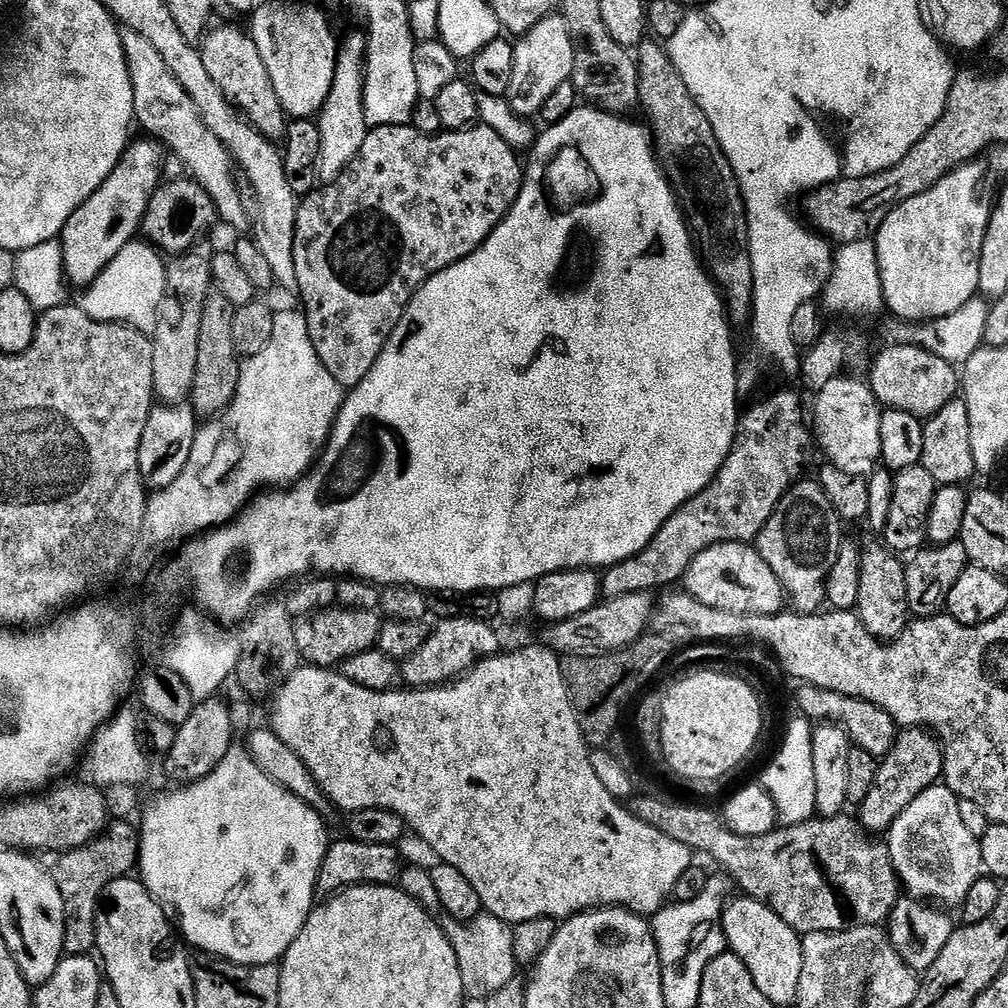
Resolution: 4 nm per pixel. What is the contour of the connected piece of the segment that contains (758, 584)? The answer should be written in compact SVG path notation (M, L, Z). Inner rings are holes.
M748 542L715 544L702 550L702 554L698 554L698 558L694 558L694 562L688 567L688 573L684 576L682 584L688 595L693 596L698 602L734 614L778 614L786 608L784 587L778 582L774 570L766 566L759 552Z

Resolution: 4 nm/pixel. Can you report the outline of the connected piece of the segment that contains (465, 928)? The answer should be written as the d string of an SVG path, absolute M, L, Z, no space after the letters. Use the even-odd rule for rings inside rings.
M482 914L470 923L462 923L451 917L441 919L441 928L447 934L447 940L454 948L455 958L462 975L462 986L465 995L472 1001L482 1002L497 993L498 990L516 978L518 965L514 958L513 932L509 925L497 927L497 921Z

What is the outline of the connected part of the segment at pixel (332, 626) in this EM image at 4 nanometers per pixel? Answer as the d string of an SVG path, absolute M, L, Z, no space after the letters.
M339 606L331 607L317 610L295 625L301 661L313 668L332 670L345 660L354 658L354 654L362 654L376 647L382 623L381 617L376 612L355 612Z

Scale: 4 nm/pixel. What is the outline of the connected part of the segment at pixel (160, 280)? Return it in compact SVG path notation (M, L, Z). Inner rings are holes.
M147 242L127 244L118 258L102 270L100 277L88 285L88 316L107 324L129 324L145 334L155 333L158 310L166 290L166 264L160 259L161 253Z

